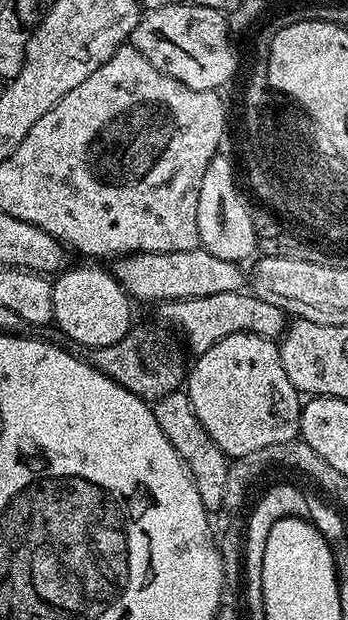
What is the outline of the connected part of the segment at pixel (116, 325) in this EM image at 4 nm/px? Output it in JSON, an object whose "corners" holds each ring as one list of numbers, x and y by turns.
{"corners":[[67,267,57,273,52,280,52,314,54,315,53,327,58,327,70,340,83,344,86,350,100,346,112,346,112,342,120,342,132,330,130,324,130,304,132,297,122,289,120,282,109,271,102,268,73,268]]}

